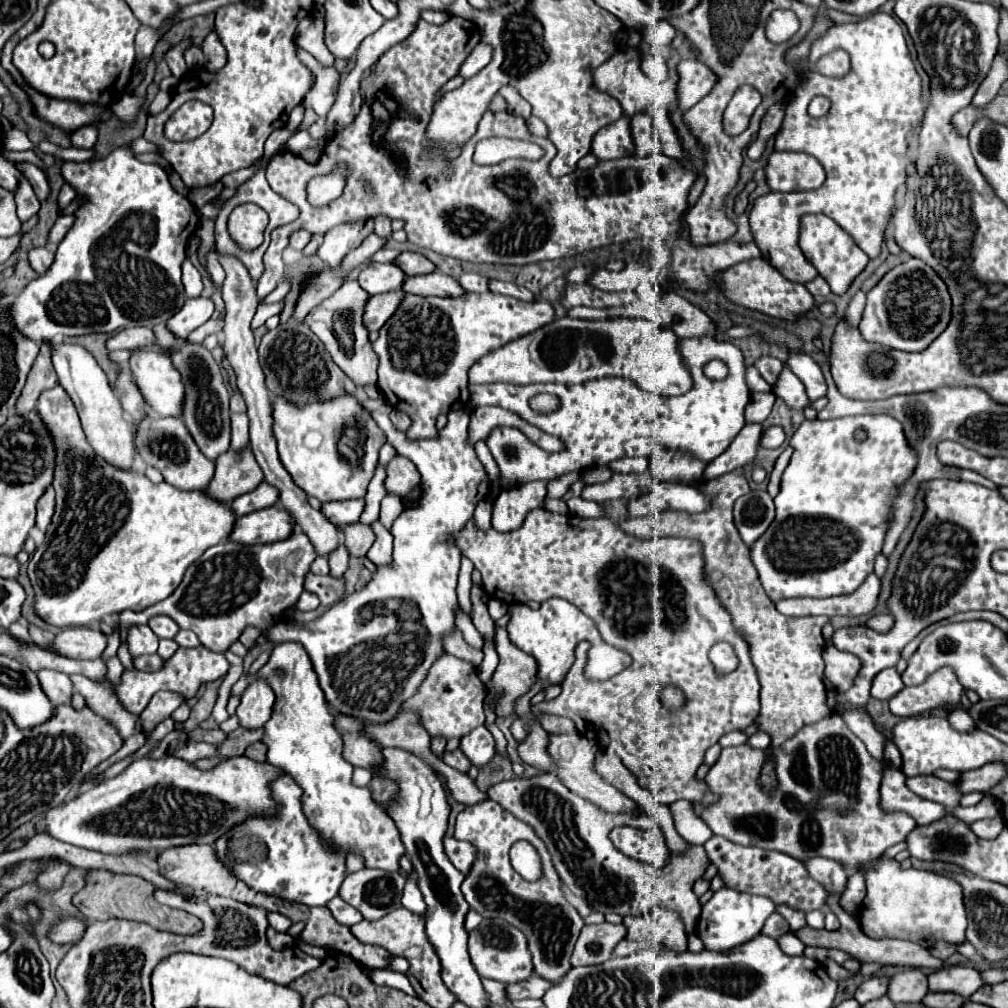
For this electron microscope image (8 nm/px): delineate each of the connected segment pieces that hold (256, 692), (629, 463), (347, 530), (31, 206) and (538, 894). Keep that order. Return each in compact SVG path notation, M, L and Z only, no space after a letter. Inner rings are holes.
M254 681L240 697L240 705L236 709L236 717L246 729L262 729L272 715L274 707L274 691L266 687L264 681Z
M622 457L622 459L610 461L608 467L614 473L646 473L648 471L648 459L646 457Z
M350 523L342 529L342 533L344 533L344 547L348 549L350 557L364 557L374 543L374 533L370 525Z
M20 175L20 187L14 193L14 201L16 201L16 211L18 211L20 221L28 221L40 209L40 203L34 195L34 189L24 175Z
M484 799L458 813L454 837L470 841L478 849L478 859L470 875L466 875L462 883L462 893L468 905L486 919L500 917L508 923L514 923L514 927L518 927L528 939L530 955L534 959L534 973L550 983L558 983L572 967L570 955L574 951L574 943L580 935L580 929L584 927L584 921L578 911L566 901L562 893L562 879L556 873L550 853L546 851L542 839L538 839L536 831L528 823L522 823L518 817L510 815L492 799ZM520 839L530 841L540 851L544 877L536 883L522 879L510 863L508 851Z

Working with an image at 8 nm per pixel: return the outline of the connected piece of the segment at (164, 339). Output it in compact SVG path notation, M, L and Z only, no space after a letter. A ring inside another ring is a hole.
M160 323L154 327L156 345L164 351L168 351L170 361L174 361L174 367L182 375L182 383L186 383L186 399L182 405L182 421L188 427L190 435L194 437L198 449L210 459L216 461L220 453L226 453L230 449L230 393L228 383L224 381L222 369L212 357L212 353L202 347L202 343L190 343L188 339L178 339L170 335L170 329L166 323Z

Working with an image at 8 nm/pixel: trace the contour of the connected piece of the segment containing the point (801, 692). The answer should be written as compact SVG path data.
M742 467L730 471L728 475L720 475L718 479L702 481L702 483L698 483L698 485L694 485L694 487L698 487L698 491L702 491L704 495L714 495L714 503L710 503L710 507L708 507L706 511L702 511L702 513L686 513L686 511L672 511L672 509L668 509L668 511L656 513L656 515L628 517L628 503L630 503L630 499L614 499L614 501L606 501L606 503L602 503L602 507L604 507L604 513L606 513L608 519L614 519L614 521L618 523L618 527L622 527L622 531L628 531L628 535L634 535L634 537L638 537L638 539L652 539L652 537L670 537L670 535L680 535L680 537L688 537L688 539L696 539L696 541L700 541L700 545L702 545L702 555L704 555L704 575L706 575L706 581L708 581L708 585L714 589L718 601L720 601L720 603L724 605L724 609L730 613L736 631L738 631L738 633L744 637L744 641L748 641L748 645L750 645L750 659L752 659L752 663L754 663L754 667L756 667L758 681L760 681L760 687L762 687L762 689L760 689L760 705L762 705L762 707L760 707L760 715L758 715L758 719L756 719L754 723L758 725L760 731L766 731L766 733L770 735L770 739L772 739L770 747L782 747L782 743L784 743L786 739L794 737L802 727L806 727L806 725L810 725L810 723L816 723L816 721L822 721L824 717L828 717L828 715L832 715L832 713L836 711L837 693L835 690L835 695L834 693L828 695L828 692L833 690L834 686L824 676L824 661L822 661L822 651L824 651L824 645L826 645L826 641L824 641L824 637L822 637L822 627L824 627L830 619L828 619L828 617L786 617L786 615L782 615L782 613L776 611L774 603L772 603L772 601L768 599L768 595L764 593L764 589L762 589L762 585L760 585L760 581L758 581L758 573L756 573L756 569L754 569L754 565L752 565L752 561L750 561L750 549L746 547L746 543L742 543L742 539L740 539L740 535L738 535L738 529L736 529L734 521L732 521L732 505L734 505L734 501L736 501L740 495L744 495L746 491L750 491L750 485L748 485L748 479L746 479Z

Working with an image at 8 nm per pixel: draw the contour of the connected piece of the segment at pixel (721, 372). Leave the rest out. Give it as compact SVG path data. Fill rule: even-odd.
M715 359L706 364L704 373L713 380L722 380L728 376L728 368L722 361Z

